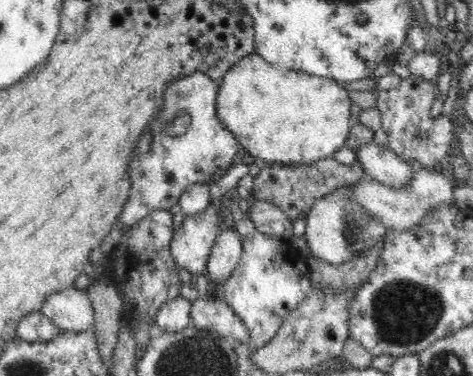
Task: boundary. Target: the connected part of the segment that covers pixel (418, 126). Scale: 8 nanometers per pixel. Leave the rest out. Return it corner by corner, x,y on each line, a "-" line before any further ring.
411,74
402,79
397,88
377,92
376,108
381,114
382,130
387,133
388,148
409,164
417,159
422,167
437,170
447,157
455,135
451,116
442,112
437,117
431,115
433,103
438,96
435,81
425,81

